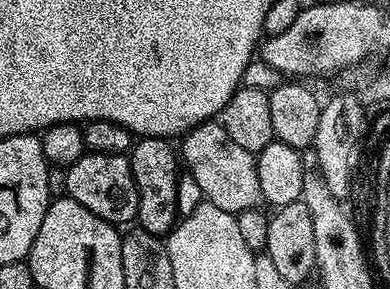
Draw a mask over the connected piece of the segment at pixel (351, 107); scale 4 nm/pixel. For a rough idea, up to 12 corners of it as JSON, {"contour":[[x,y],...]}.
{"contour":[[355,92],[323,102],[314,152],[326,187],[347,198],[366,142]]}

